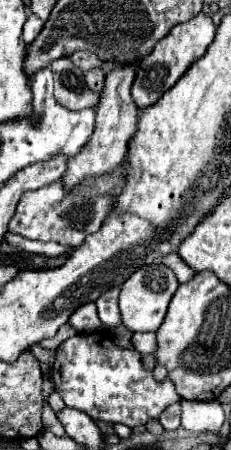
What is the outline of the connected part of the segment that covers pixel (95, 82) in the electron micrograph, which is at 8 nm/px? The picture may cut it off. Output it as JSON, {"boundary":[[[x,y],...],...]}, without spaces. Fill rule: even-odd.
{"boundary":[[[94,68],[92,72],[86,72],[84,76],[86,76],[86,84],[88,84],[88,88],[90,88],[92,92],[100,92],[100,90],[104,88],[104,78],[106,78],[106,74],[104,74],[100,68]]]}

